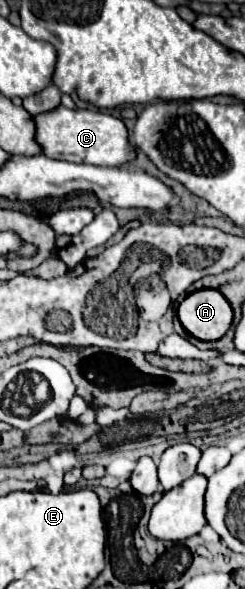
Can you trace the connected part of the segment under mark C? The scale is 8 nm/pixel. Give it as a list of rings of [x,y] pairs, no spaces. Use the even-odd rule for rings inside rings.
[[[59,105],[51,111],[33,115],[33,123],[35,123],[35,143],[41,147],[43,155],[51,159],[115,167],[135,157],[127,141],[125,123],[107,113],[89,109],[67,109]]]

